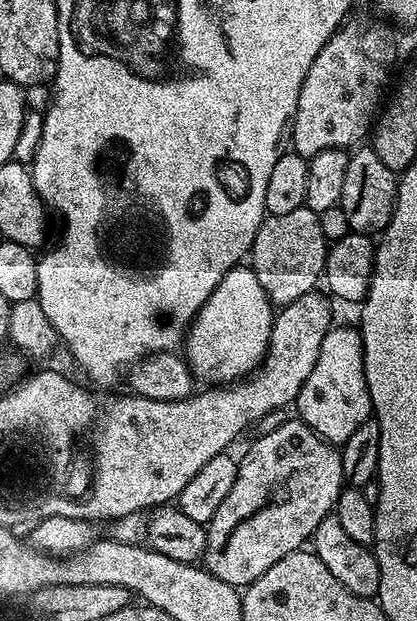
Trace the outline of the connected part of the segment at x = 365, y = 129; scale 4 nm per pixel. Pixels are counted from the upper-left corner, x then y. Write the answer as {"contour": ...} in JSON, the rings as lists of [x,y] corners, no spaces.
{"contour":[[[352,20],[342,24],[323,50],[319,50],[299,90],[291,137],[292,151],[299,156],[308,158],[328,148],[349,150],[360,145],[364,141],[361,139],[370,135],[375,117],[386,99],[389,71],[397,60],[393,32],[385,24]]]}

